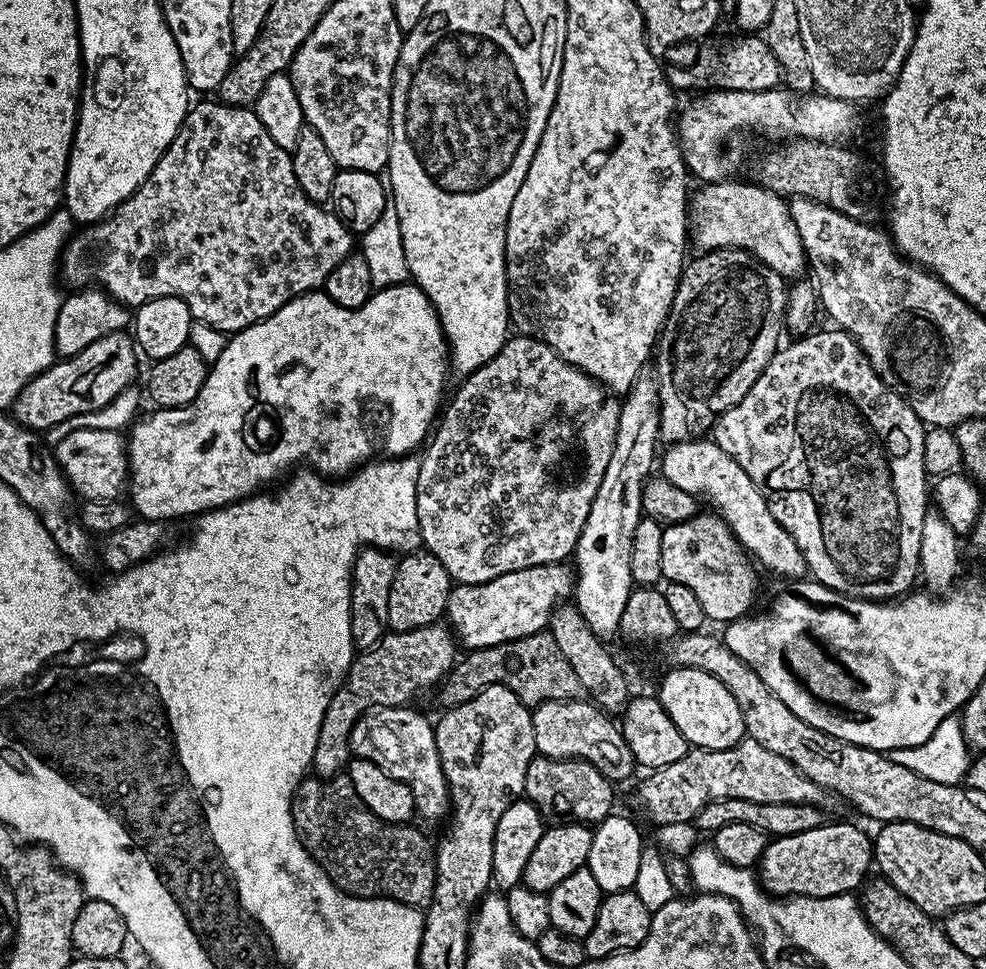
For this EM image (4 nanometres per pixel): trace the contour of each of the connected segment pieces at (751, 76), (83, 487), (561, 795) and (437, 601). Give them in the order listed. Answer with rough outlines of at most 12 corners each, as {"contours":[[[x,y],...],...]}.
{"contours":[[[763,35],[712,44],[673,89],[770,91],[782,84]],[[74,430],[54,455],[77,497],[114,500],[130,480],[126,440]],[[533,756],[524,796],[549,825],[613,815],[613,781],[585,760]],[[427,550],[401,555],[388,628],[418,630],[445,615],[454,581]]]}

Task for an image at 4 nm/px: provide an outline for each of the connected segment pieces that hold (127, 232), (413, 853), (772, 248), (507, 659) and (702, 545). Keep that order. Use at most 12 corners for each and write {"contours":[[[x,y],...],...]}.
{"contours":[[[193,103],[69,289],[235,334],[353,233],[251,107]],[[346,774],[305,778],[296,836],[350,896],[427,909],[433,841]],[[759,183],[691,193],[691,243],[806,268],[789,201]],[[547,631],[473,648],[439,685],[441,709],[489,684],[529,706],[585,695]],[[719,515],[665,527],[662,577],[709,621],[749,615],[757,569]]]}

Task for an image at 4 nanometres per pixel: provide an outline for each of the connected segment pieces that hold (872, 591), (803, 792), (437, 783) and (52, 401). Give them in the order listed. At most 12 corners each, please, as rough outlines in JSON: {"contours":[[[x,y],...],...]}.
{"contours":[[[847,332],[777,350],[714,443],[811,579],[918,580],[926,426]],[[747,738],[649,771],[656,826],[707,804],[823,805],[825,790]],[[412,706],[373,708],[348,739],[414,794],[428,820],[449,815],[433,721]],[[127,331],[60,358],[14,401],[17,424],[47,430],[133,387]]]}

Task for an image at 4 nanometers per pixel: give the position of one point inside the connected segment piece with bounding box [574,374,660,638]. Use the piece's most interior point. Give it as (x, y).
(603, 581)

